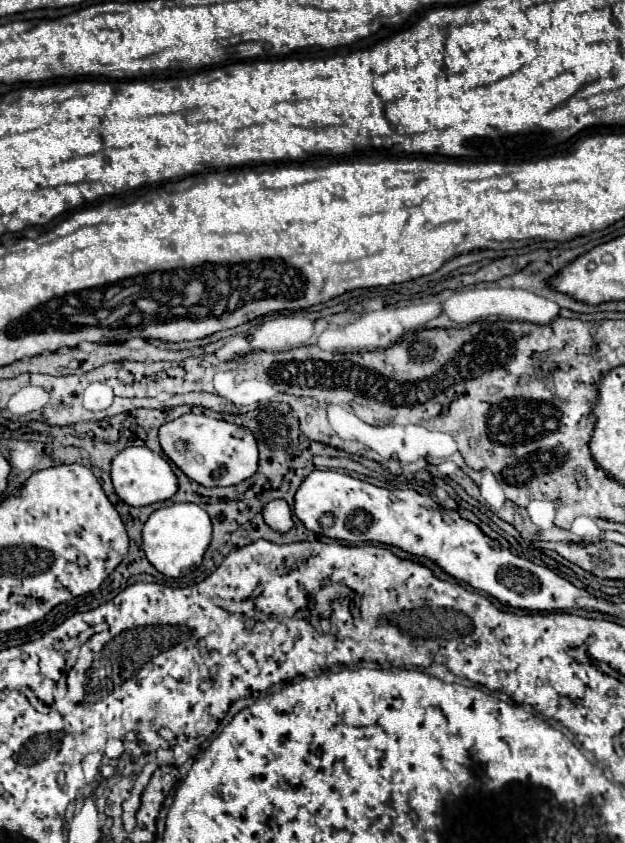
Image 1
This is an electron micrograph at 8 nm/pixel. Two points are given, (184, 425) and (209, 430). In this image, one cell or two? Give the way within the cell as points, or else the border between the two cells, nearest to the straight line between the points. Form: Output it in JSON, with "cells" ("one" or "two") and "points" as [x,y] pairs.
{"cells":"one","points":[[187,428]]}

